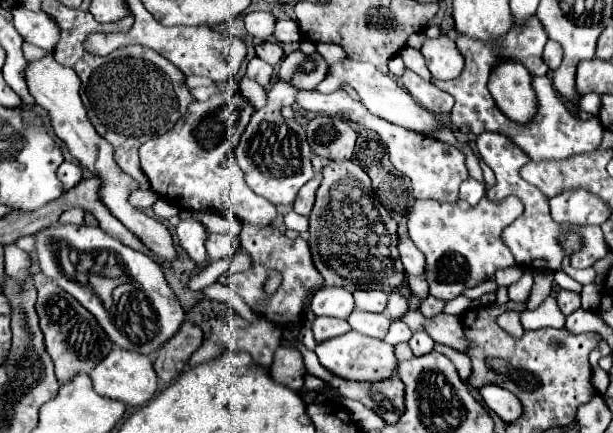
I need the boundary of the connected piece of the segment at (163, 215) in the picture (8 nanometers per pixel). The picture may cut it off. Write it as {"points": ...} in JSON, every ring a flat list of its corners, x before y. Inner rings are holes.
{"points":[[159,198,152,207,155,215,160,219,169,219,170,217,176,216,179,213,179,208,169,204,167,200]]}

